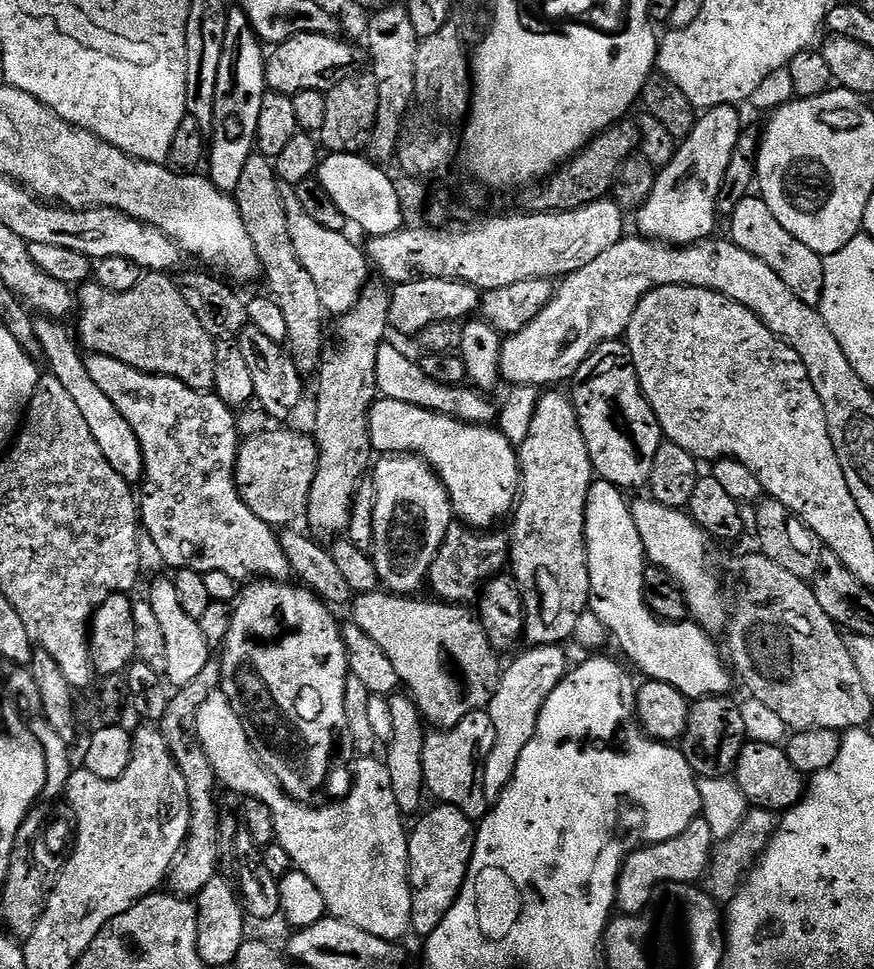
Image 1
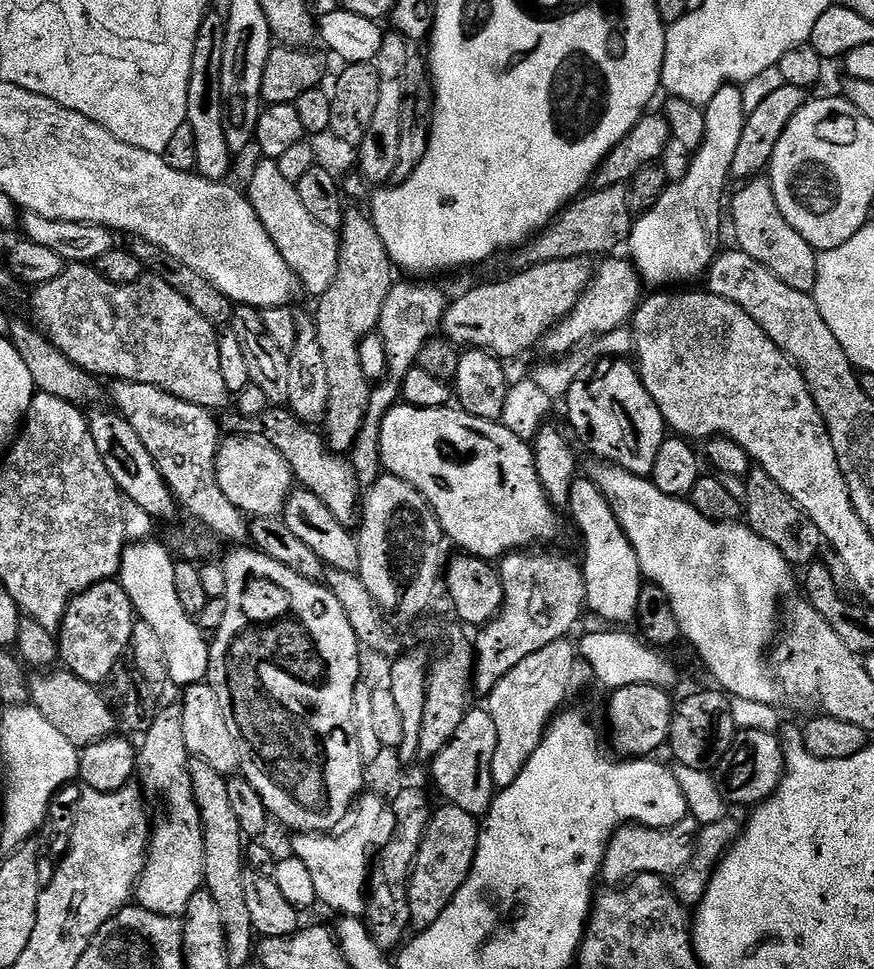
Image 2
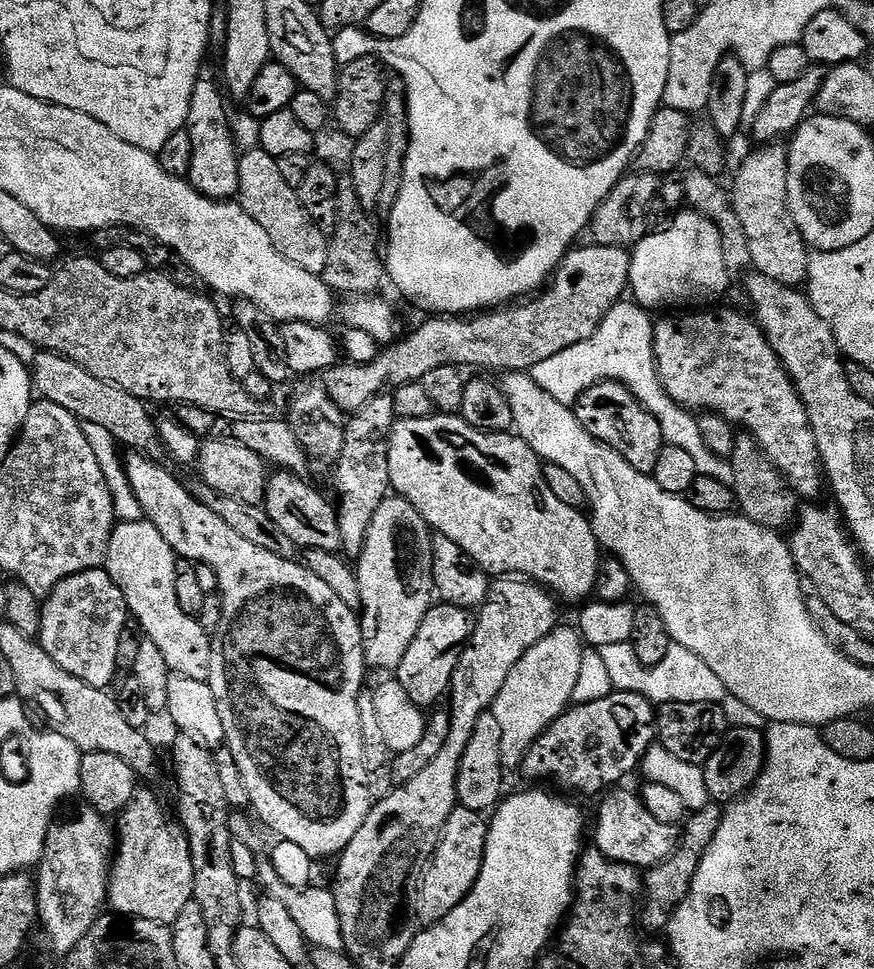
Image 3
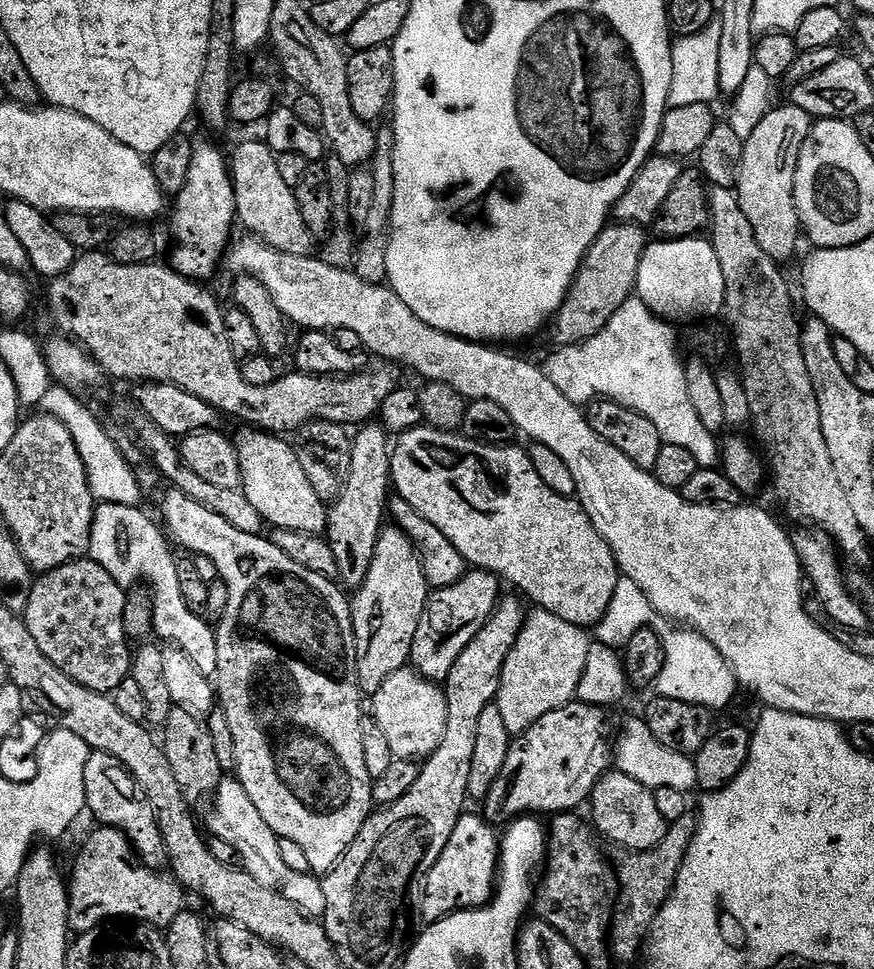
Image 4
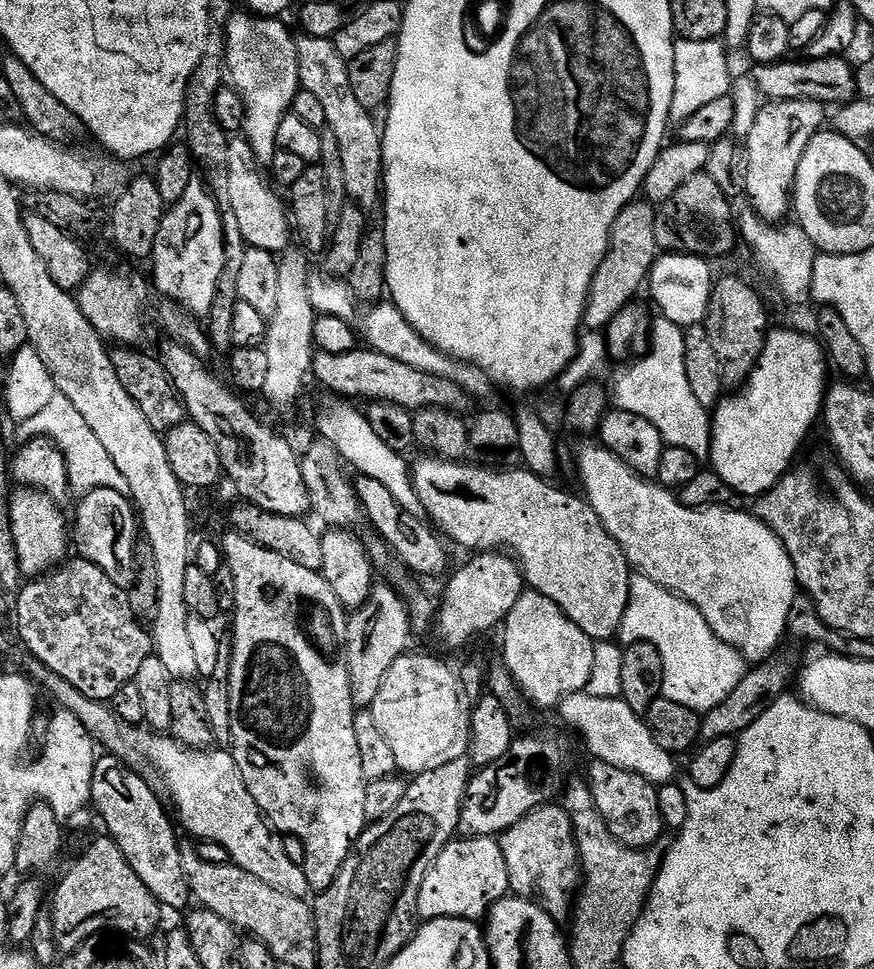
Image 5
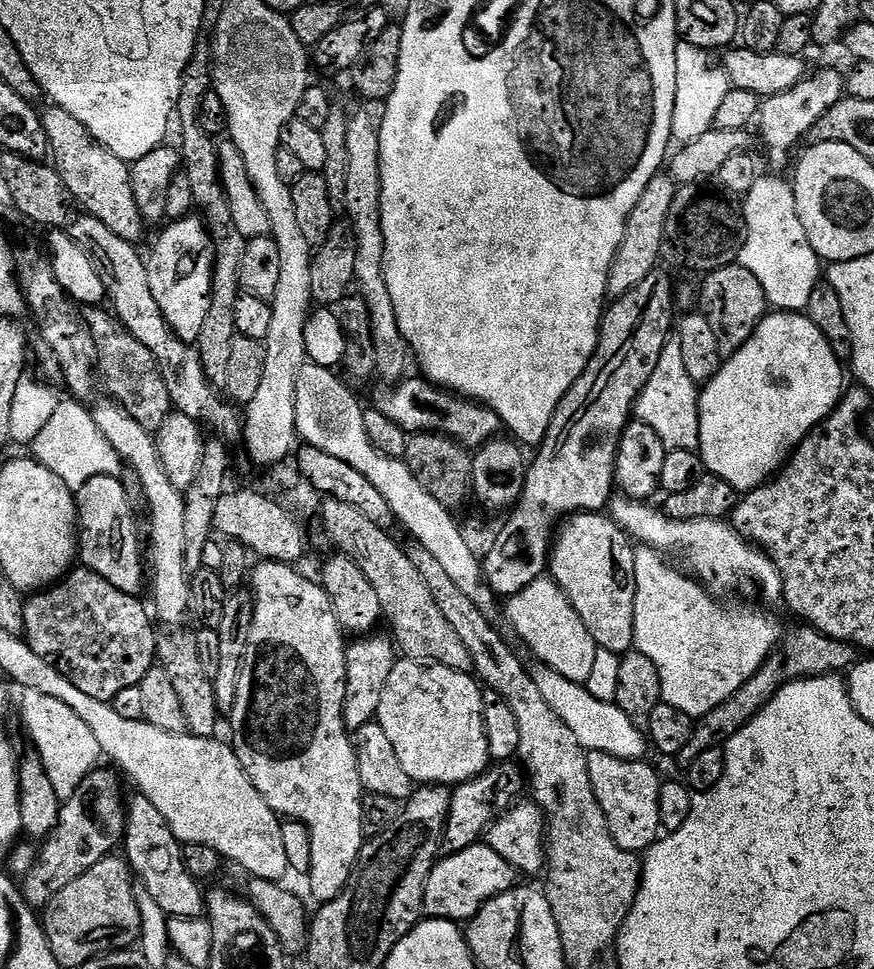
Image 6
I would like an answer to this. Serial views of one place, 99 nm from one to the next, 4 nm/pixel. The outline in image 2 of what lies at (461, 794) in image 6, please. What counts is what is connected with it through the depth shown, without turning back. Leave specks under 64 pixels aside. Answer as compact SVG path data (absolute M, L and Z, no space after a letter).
M632 685L613 691L608 697L608 720L612 723L611 747L624 758L648 758L667 745L674 700L656 685Z

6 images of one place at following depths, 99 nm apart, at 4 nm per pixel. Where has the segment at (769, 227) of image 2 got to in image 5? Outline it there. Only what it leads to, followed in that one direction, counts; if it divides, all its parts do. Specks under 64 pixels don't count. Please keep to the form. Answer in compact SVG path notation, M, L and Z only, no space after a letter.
M778 100L761 107L754 128L747 136L748 145L748 190L747 199L752 199L751 211L767 222L783 221L794 204L794 189L798 166L806 146L825 127L825 105L813 100Z

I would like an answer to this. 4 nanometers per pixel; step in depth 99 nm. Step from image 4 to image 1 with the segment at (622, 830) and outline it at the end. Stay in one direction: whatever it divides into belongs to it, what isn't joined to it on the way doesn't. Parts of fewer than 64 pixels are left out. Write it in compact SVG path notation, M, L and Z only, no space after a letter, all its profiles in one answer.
M697 818L686 826L678 838L670 838L661 844L650 844L647 848L639 848L624 857L624 865L620 867L620 877L616 880L615 907L625 916L638 916L652 900L652 891L661 884L695 885L707 873L714 841L710 822Z

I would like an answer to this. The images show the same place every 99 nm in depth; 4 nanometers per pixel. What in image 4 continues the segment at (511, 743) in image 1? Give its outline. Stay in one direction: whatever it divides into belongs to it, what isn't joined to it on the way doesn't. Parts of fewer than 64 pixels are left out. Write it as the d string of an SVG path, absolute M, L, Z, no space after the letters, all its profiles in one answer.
M545 608L529 611L514 642L514 650L510 650L506 666L502 666L500 689L494 701L498 710L502 710L506 730L523 734L542 714L573 703L590 648L590 636L585 629L562 622L558 614L550 614Z

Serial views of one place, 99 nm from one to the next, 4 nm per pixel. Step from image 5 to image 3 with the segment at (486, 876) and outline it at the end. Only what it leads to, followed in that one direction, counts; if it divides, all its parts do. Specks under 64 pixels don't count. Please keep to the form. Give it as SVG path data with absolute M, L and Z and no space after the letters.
M457 806L450 814L440 839L432 855L432 863L428 865L420 886L420 897L416 900L416 918L421 925L440 924L470 894L474 882L478 882L478 874L482 874L484 855L486 854L486 838L489 821L481 813L466 810Z

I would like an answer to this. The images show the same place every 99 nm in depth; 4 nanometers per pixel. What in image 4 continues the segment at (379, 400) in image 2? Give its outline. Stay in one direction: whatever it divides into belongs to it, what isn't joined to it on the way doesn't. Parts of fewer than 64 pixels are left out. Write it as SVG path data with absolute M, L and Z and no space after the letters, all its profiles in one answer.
M379 422L365 423L357 432L360 433L352 436L352 457L348 467L348 477L344 480L344 488L339 498L331 501L326 529L328 545L330 550L334 550L334 559L338 561L338 574L335 579L348 590L361 588L366 582L366 574L370 574L370 562L374 562L378 538L386 524L384 516L386 520L392 488L392 453L389 433L384 431L383 424Z

